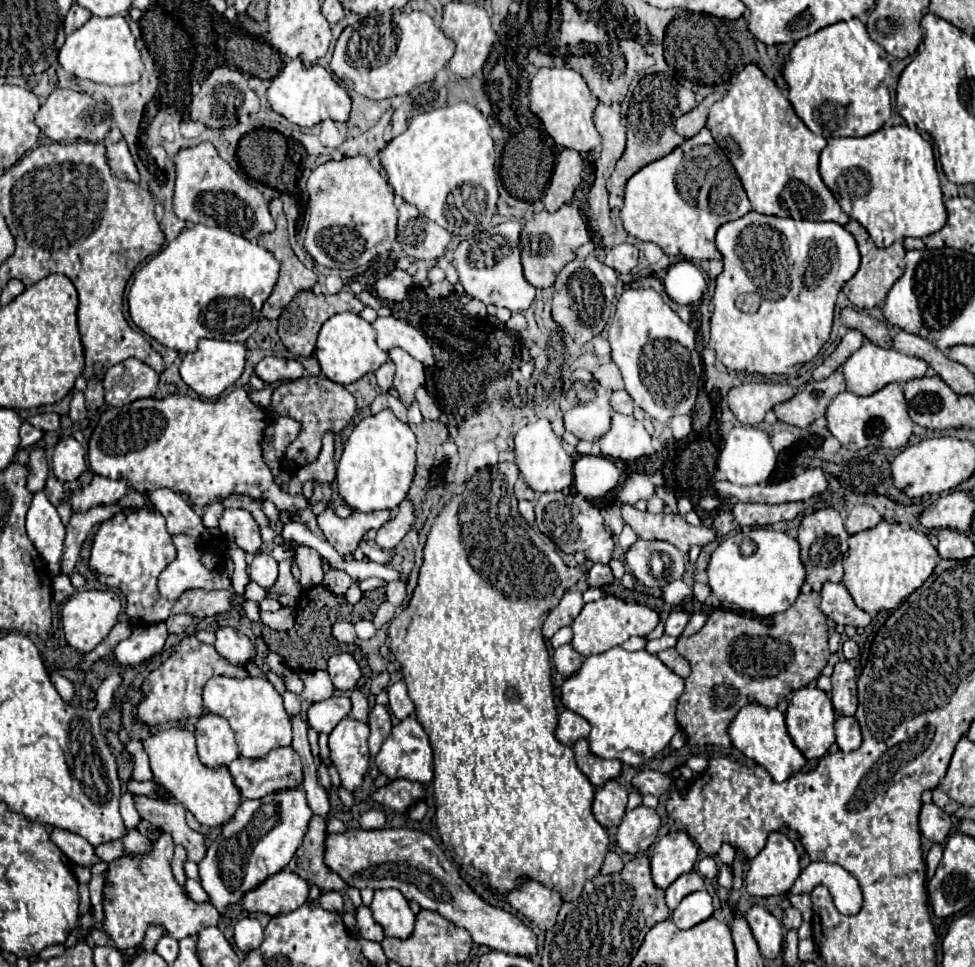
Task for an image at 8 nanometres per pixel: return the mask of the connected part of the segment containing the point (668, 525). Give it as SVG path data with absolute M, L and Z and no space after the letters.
M632 504L622 506L624 522L642 540L666 540L678 550L688 552L692 546L706 546L716 540L716 532L706 526L690 526L678 514L650 514L640 512Z

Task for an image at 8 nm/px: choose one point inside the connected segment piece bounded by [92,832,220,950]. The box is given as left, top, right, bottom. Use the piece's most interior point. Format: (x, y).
(141, 892)

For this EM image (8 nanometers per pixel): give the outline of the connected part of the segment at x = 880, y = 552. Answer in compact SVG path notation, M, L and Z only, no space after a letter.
M886 520L874 528L852 534L848 540L850 548L844 558L844 586L852 594L858 608L868 614L880 610L894 610L904 598L908 598L924 580L934 572L940 556L932 546L930 538L914 528L902 528Z

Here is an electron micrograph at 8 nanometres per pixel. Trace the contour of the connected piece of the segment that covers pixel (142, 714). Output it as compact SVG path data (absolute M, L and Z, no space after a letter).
M184 636L174 652L152 670L142 682L142 702L132 708L134 720L148 726L160 726L168 722L178 722L182 718L200 716L202 714L202 688L212 676L230 676L230 678L246 678L248 672L242 666L230 664L224 660L214 646L196 640L196 636Z

